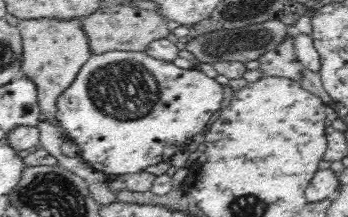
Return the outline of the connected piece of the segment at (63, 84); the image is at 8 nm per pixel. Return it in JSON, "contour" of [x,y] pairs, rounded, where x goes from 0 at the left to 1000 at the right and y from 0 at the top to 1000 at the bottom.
{"contour":[[[69,92],[69,97],[52,97],[49,106],[49,124],[55,138],[55,152],[60,157],[60,189],[63,189],[63,267],[60,267],[60,327],[69,355],[78,355],[80,369],[89,369],[106,406],[106,461],[109,461],[109,479],[112,479],[112,502],[118,507],[118,544],[124,544],[124,553],[135,553],[144,571],[152,571],[161,590],[172,594],[172,604],[178,604],[178,618],[187,618],[187,608],[181,608],[181,599],[175,599],[175,581],[172,581],[172,553],[161,548],[161,516],[167,516],[167,484],[161,484],[161,470],[170,461],[172,442],[178,442],[178,433],[184,433],[184,424],[190,424],[190,415],[195,415],[195,406],[201,406],[201,392],[207,387],[207,378],[213,378],[213,364],[218,359],[224,332],[230,332],[230,318],[236,313],[236,304],[241,304],[241,295],[247,295],[247,281],[259,267],[259,258],[264,258],[267,249],[261,244],[261,221],[250,180],[250,166],[241,157],[239,138],[230,138],[230,120],[224,120],[224,111],[230,111],[230,101],[224,101],[224,92],[201,92],[201,101],[184,101],[184,97],[126,97],[126,92]]]}

